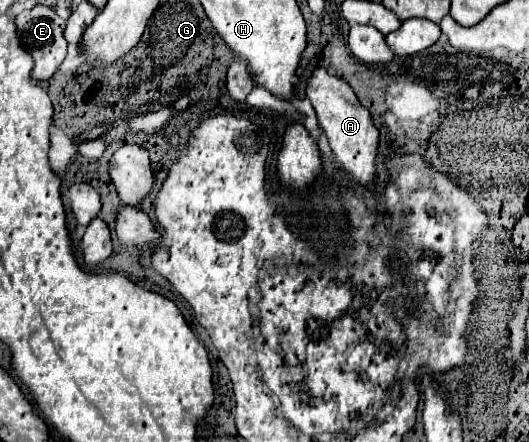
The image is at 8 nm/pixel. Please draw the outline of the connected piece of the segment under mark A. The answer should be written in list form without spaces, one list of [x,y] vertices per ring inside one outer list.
[[[325,67],[313,69],[305,87],[305,95],[317,113],[319,127],[323,129],[335,157],[359,185],[369,187],[375,179],[375,157],[379,145],[379,131],[373,125],[369,111],[359,103],[353,89],[341,77],[327,71]]]

